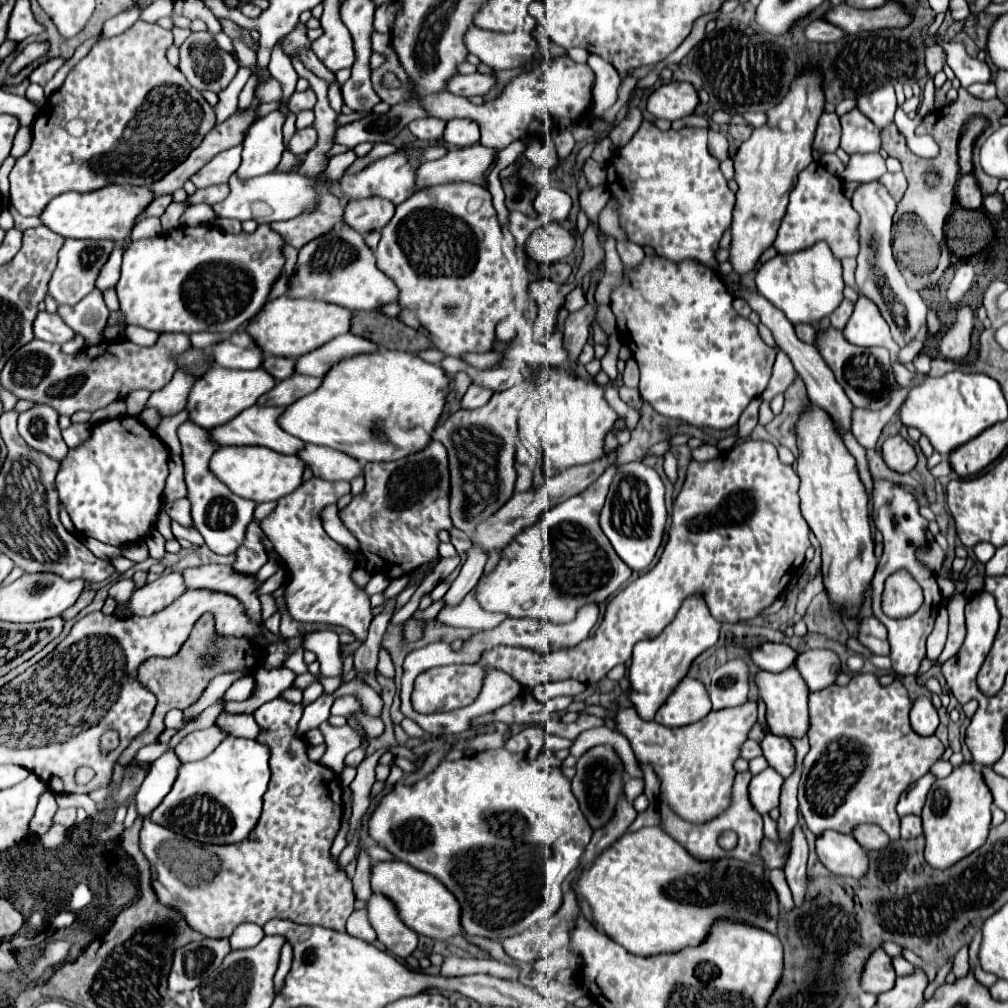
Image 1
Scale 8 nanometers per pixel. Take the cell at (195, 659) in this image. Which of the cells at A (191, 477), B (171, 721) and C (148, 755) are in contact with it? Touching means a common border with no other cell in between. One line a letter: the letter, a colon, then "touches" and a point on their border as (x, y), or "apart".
A: apart
B: touches (166, 713)
C: touches (142, 747)

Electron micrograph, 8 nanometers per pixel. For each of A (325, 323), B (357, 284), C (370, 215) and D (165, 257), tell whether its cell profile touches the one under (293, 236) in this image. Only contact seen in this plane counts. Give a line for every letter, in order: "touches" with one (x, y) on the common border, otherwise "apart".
A: apart
B: touches (321, 235)
C: touches (343, 213)
D: touches (278, 233)

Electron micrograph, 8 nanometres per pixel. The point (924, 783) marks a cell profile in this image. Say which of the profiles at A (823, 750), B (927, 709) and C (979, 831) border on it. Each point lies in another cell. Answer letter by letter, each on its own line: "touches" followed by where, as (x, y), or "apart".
A: touches (906, 790)
B: apart
C: touches (926, 796)

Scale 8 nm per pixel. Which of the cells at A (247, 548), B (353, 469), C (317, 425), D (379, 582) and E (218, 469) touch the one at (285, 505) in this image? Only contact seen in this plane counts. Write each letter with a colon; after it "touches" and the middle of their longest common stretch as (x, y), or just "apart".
A: touches (263, 530)
B: touches (330, 480)
C: apart
D: touches (365, 592)
E: touches (290, 492)

